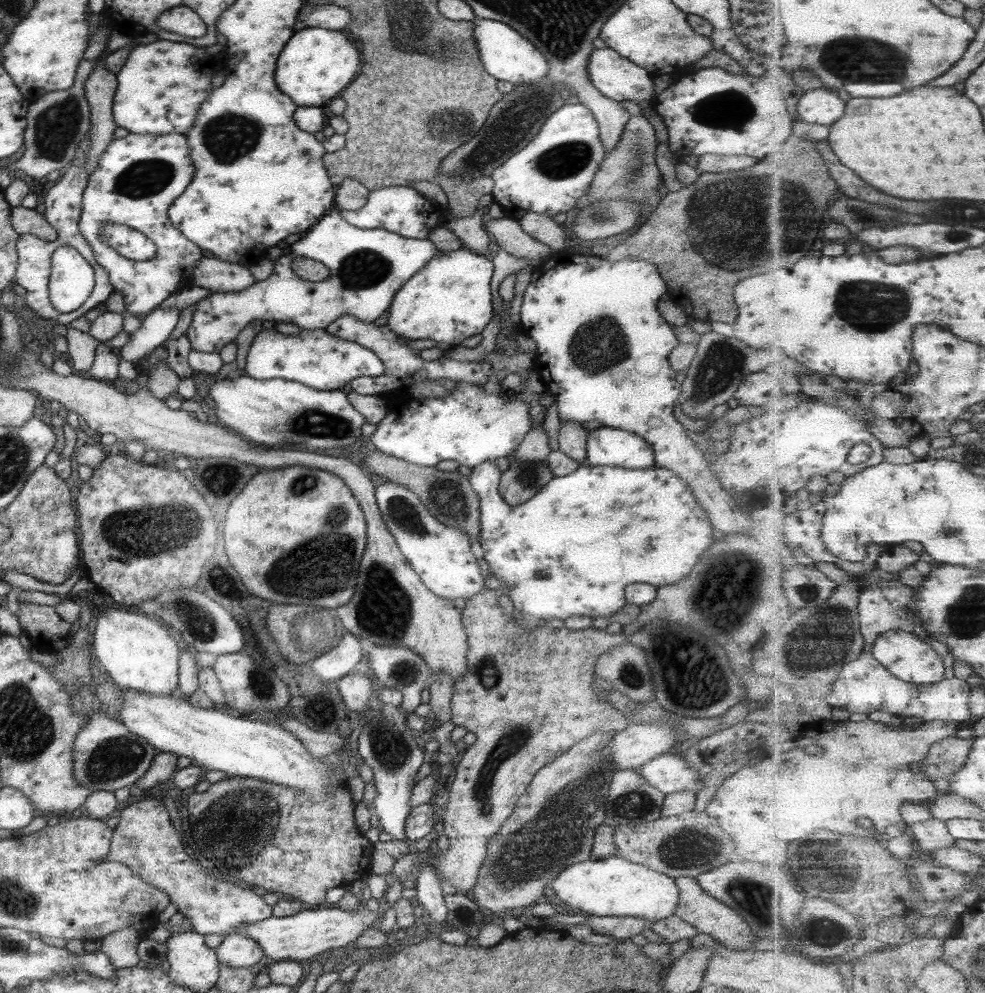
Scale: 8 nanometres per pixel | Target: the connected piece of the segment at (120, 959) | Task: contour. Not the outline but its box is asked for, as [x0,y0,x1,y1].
[100,928,141,970]

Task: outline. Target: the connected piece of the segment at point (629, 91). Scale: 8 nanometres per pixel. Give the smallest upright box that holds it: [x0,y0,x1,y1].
[585,47,652,103]

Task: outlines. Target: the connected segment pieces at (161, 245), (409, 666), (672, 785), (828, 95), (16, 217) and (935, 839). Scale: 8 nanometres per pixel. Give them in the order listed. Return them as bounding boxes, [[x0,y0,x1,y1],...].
[[77,132,203,316],[366,645,433,713],[635,753,702,795],[793,88,847,127],[10,205,57,242],[905,817,956,852]]

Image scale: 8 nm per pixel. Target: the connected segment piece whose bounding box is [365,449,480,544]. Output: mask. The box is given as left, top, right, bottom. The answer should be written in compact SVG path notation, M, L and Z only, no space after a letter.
M377 449L375 451L365 451L369 456L365 460L367 464L366 472L377 474L382 480L397 483L409 492L413 492L418 500L425 506L427 512L439 524L459 530L467 535L468 544L473 544L480 540L480 512L479 498L472 490L468 477L455 471L439 471L435 467L424 467L405 462L401 459L391 458Z

